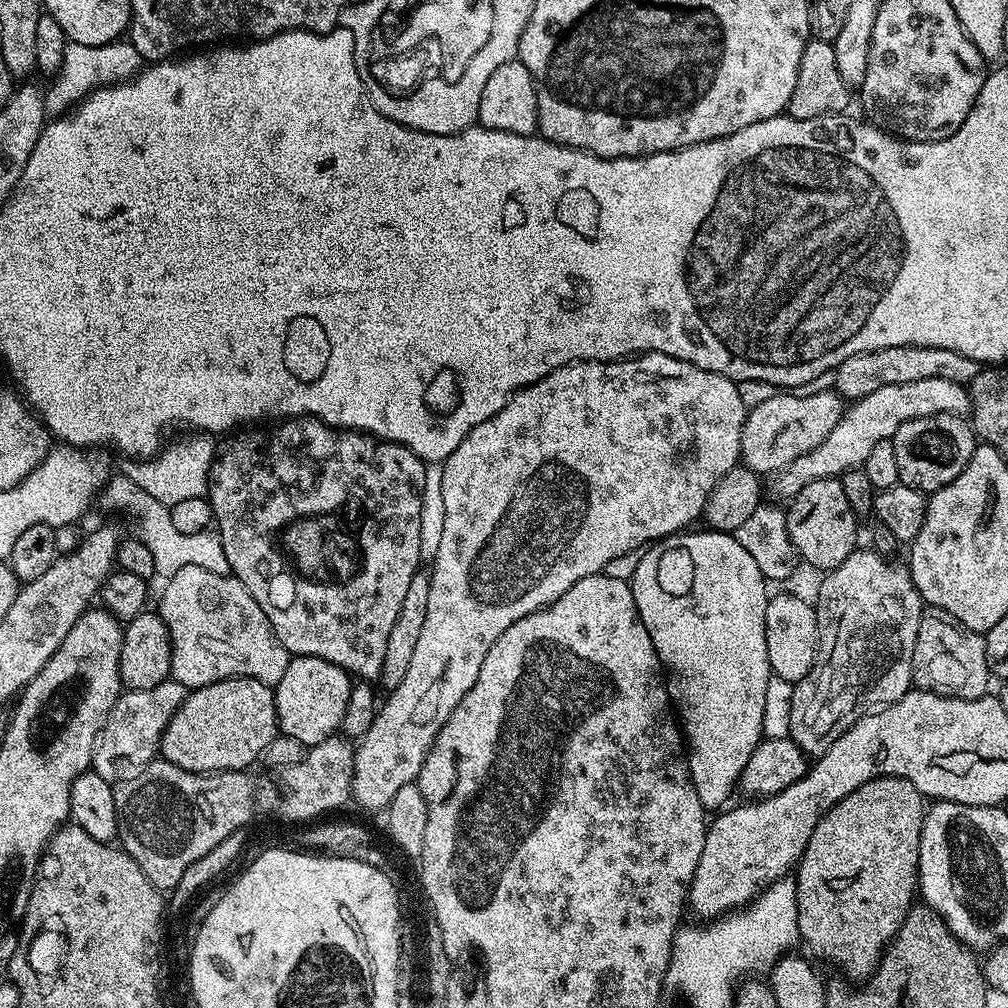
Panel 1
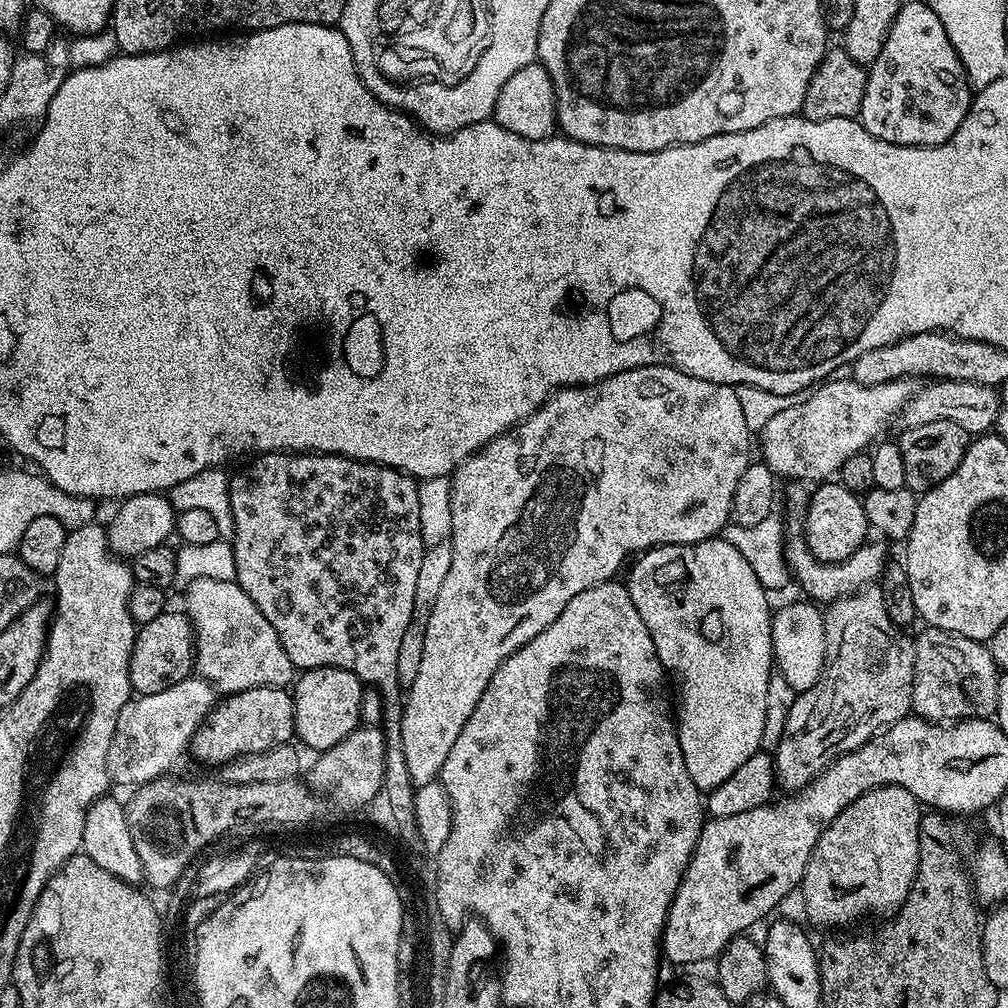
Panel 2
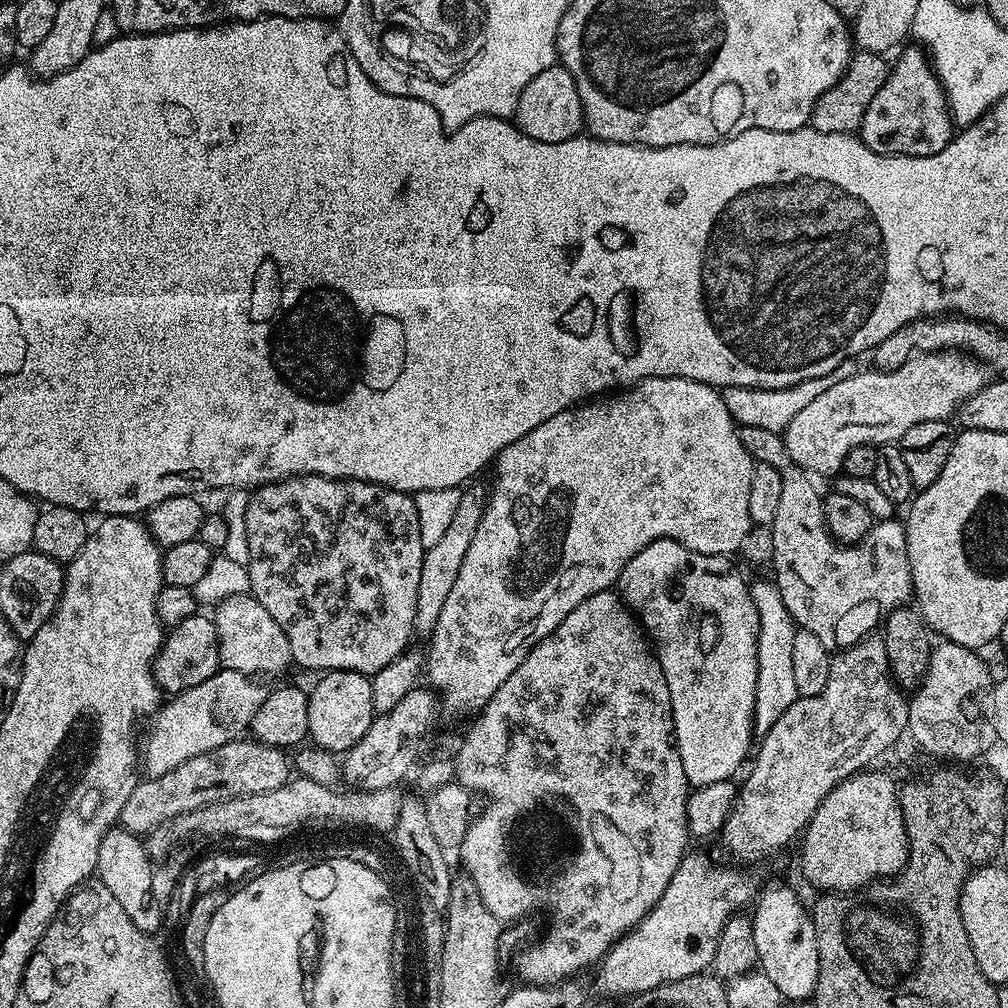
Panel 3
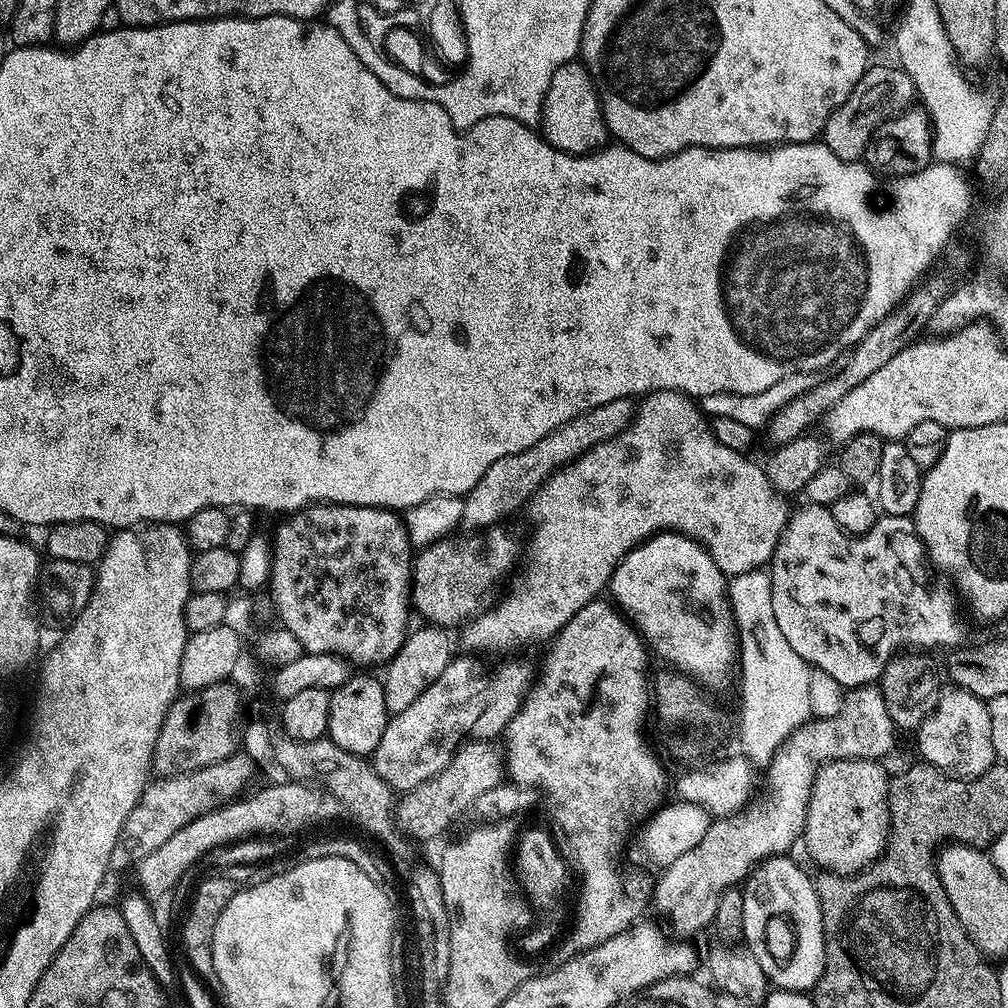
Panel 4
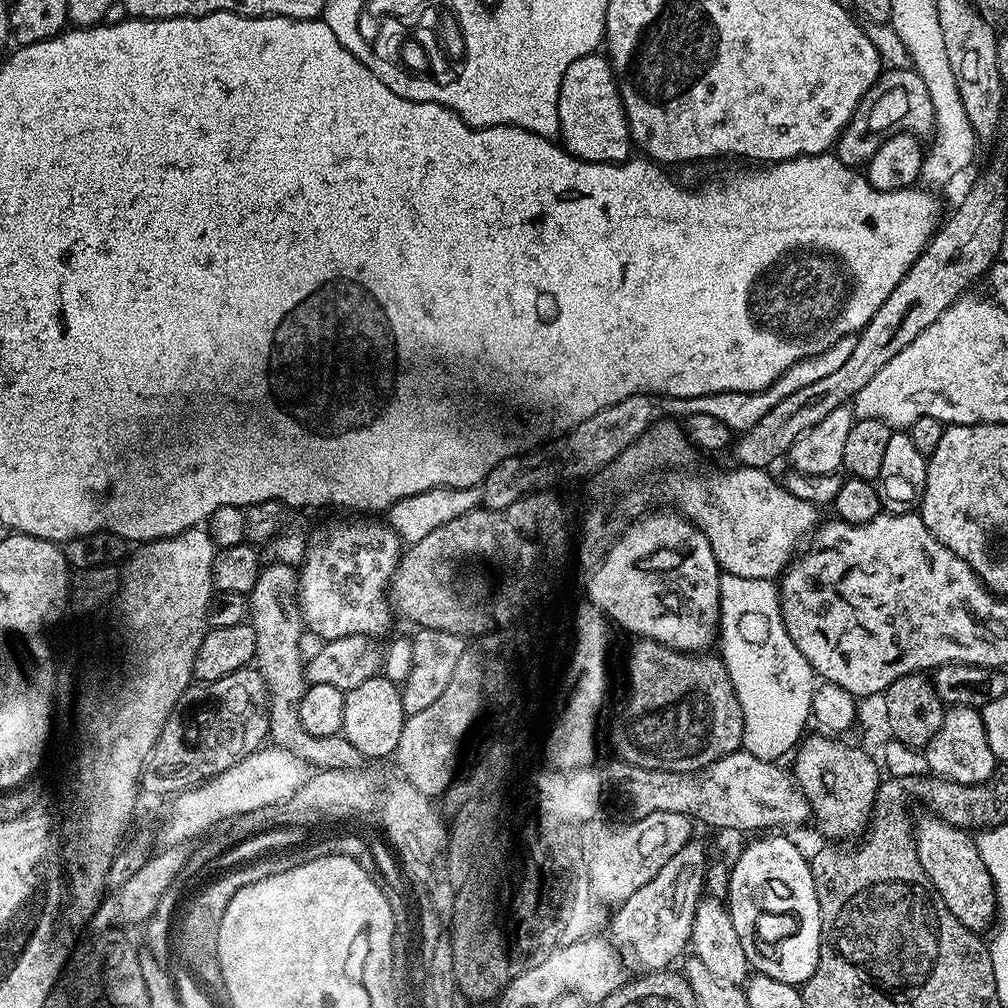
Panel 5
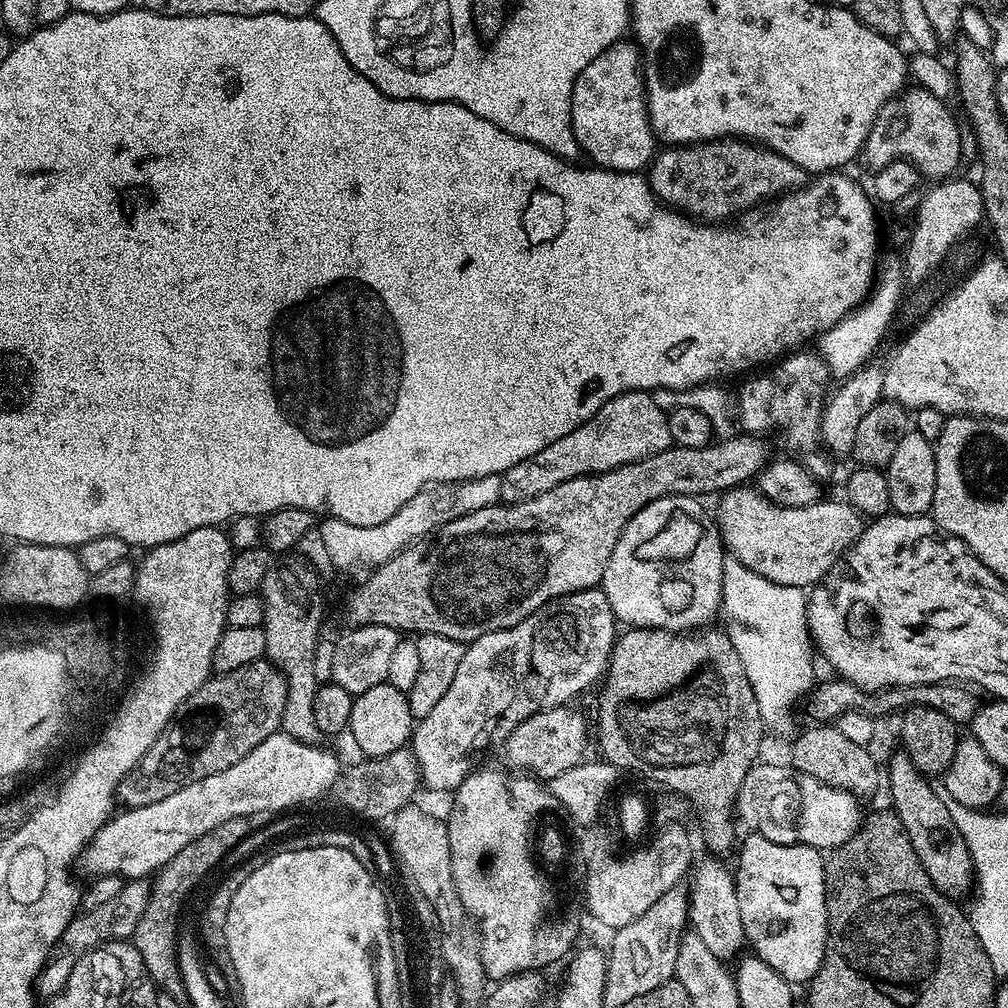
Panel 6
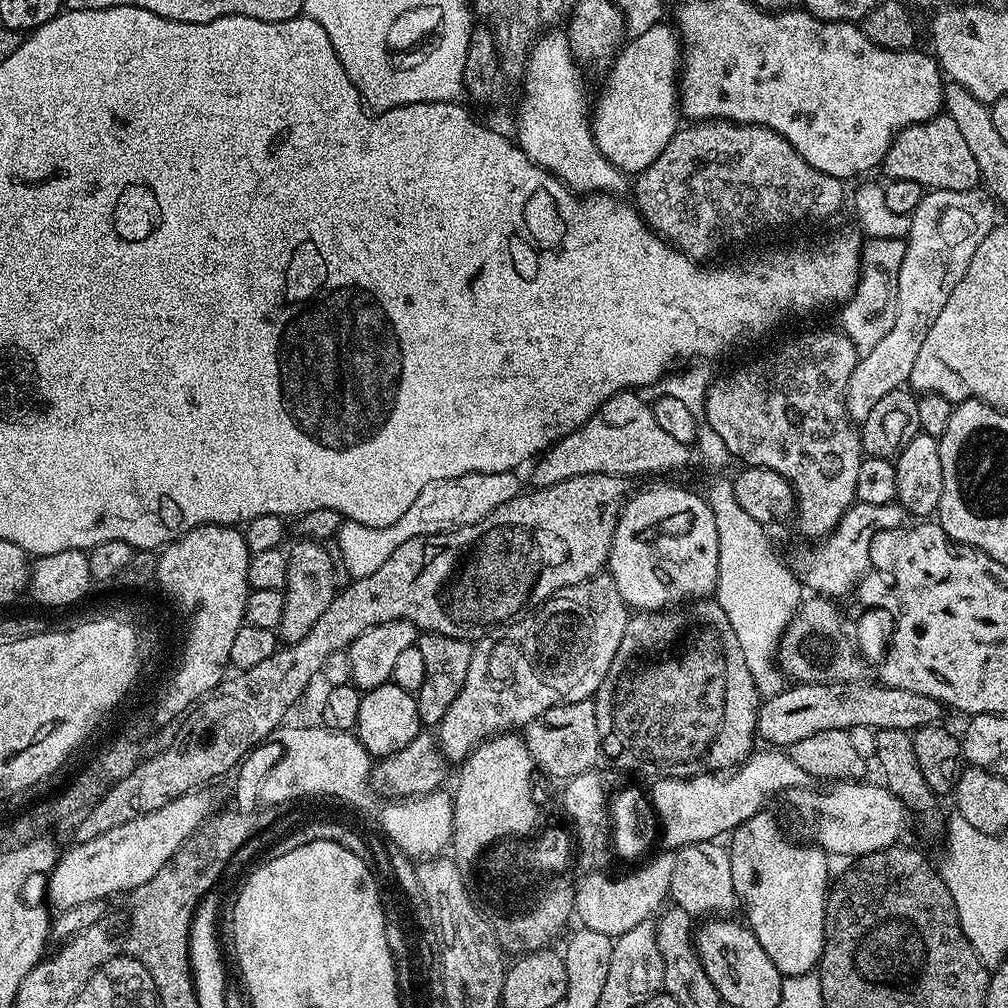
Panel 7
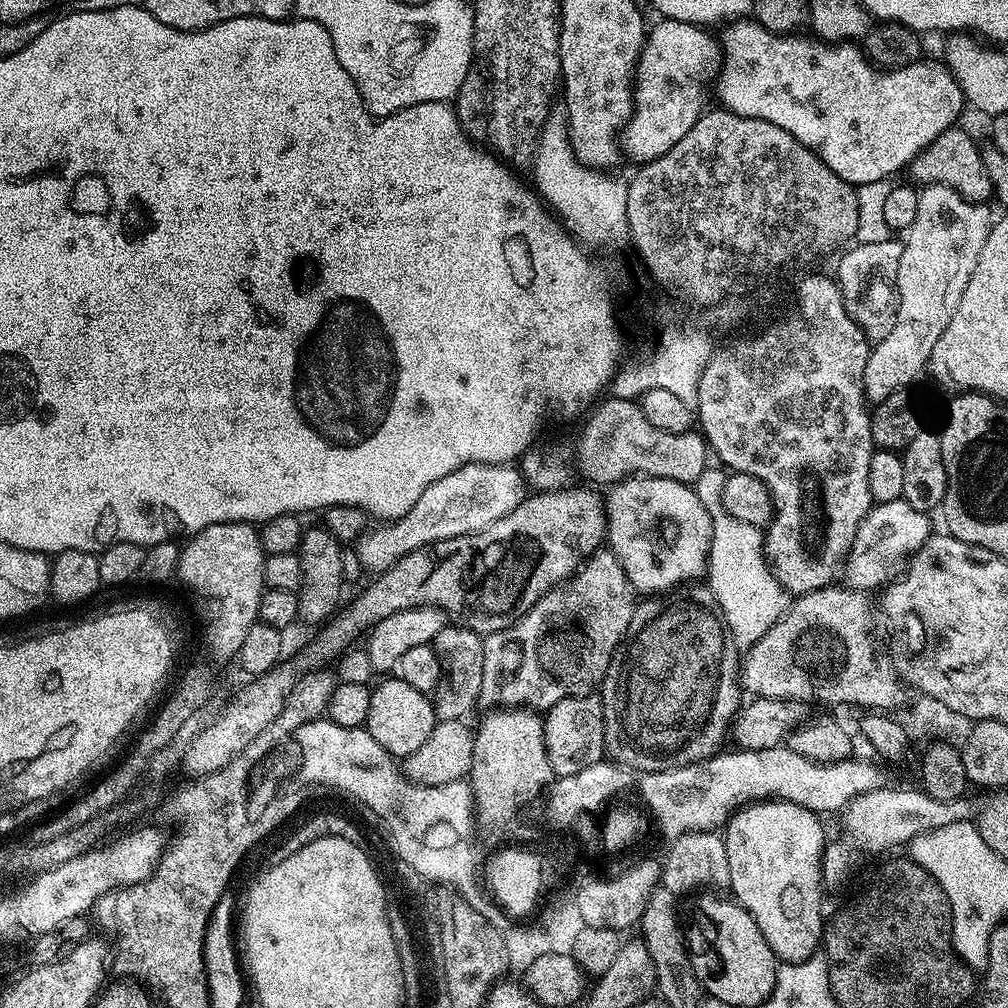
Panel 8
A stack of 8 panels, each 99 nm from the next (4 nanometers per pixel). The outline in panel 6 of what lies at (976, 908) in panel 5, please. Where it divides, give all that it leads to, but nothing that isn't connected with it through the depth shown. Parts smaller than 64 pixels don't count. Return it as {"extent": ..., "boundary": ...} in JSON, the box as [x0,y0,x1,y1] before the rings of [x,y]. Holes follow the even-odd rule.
{"extent":[886,750,974,898],"boundary":[[[897,750],[886,764],[886,788],[892,795],[891,807],[896,817],[902,822],[906,834],[910,838],[910,846],[914,846],[914,854],[918,854],[918,862],[930,874],[930,882],[943,896],[961,898],[973,891],[974,869],[972,867],[972,855],[962,838],[962,834],[954,826],[950,818],[950,810],[945,797],[932,792],[927,784],[925,773],[915,768],[907,752]]]}

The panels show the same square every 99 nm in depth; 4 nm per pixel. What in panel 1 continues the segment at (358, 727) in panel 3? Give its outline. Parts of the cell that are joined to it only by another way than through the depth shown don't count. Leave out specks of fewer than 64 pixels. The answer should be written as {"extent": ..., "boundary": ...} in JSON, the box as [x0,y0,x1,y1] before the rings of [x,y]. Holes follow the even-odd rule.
{"extent":[274,656,353,746],"boundary":[[[313,656],[292,658],[286,666],[286,674],[282,675],[282,680],[274,687],[279,731],[307,746],[337,735],[348,715],[353,683],[353,677],[334,662]]]}

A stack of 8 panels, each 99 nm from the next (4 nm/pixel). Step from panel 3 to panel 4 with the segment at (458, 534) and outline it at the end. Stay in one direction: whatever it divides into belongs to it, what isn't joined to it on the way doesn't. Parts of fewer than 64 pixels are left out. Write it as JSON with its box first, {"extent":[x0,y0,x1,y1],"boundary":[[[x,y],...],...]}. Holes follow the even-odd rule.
{"extent":[460,396,633,530],"boundary":[[[623,396],[614,402],[606,402],[602,406],[583,412],[580,416],[575,416],[573,420],[556,429],[551,436],[542,438],[534,446],[518,454],[498,458],[498,462],[494,462],[494,466],[490,466],[490,470],[486,470],[486,474],[482,474],[482,478],[478,478],[478,482],[463,497],[460,528],[487,530],[499,525],[503,516],[510,515],[524,499],[525,503],[557,468],[575,460],[593,445],[616,436],[627,427],[633,415],[633,401]]]}

